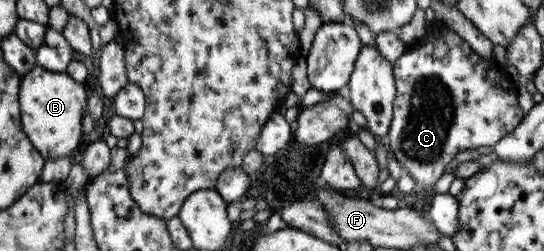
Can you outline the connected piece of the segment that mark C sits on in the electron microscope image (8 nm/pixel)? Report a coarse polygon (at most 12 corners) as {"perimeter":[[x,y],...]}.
{"perimeter":[[446,28],[393,64],[383,141],[430,191],[523,117],[517,84]]}

